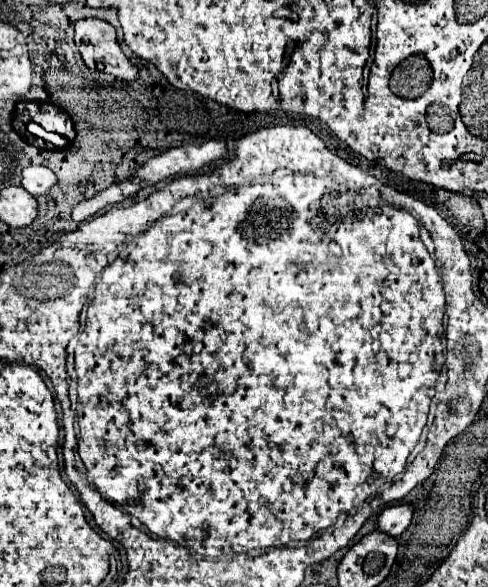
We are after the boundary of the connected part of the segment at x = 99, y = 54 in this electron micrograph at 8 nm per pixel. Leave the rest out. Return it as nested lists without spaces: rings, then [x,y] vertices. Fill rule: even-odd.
[[[81,19],[75,23],[75,45],[85,61],[85,65],[89,69],[95,69],[95,63],[103,63],[105,69],[103,73],[113,75],[117,79],[135,79],[137,77],[137,67],[125,57],[125,53],[121,51],[119,43],[115,41],[115,27],[107,21],[101,19]]]

